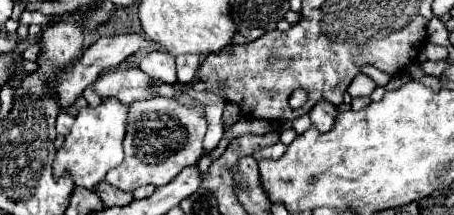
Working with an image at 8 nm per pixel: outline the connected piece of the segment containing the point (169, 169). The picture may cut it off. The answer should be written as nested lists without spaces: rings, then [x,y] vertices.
[[[153,98],[135,102],[129,108],[129,128],[125,136],[125,160],[115,170],[109,170],[105,180],[125,192],[133,192],[143,184],[169,184],[185,166],[195,164],[203,154],[203,138],[207,120],[203,112],[183,106],[173,98]]]

